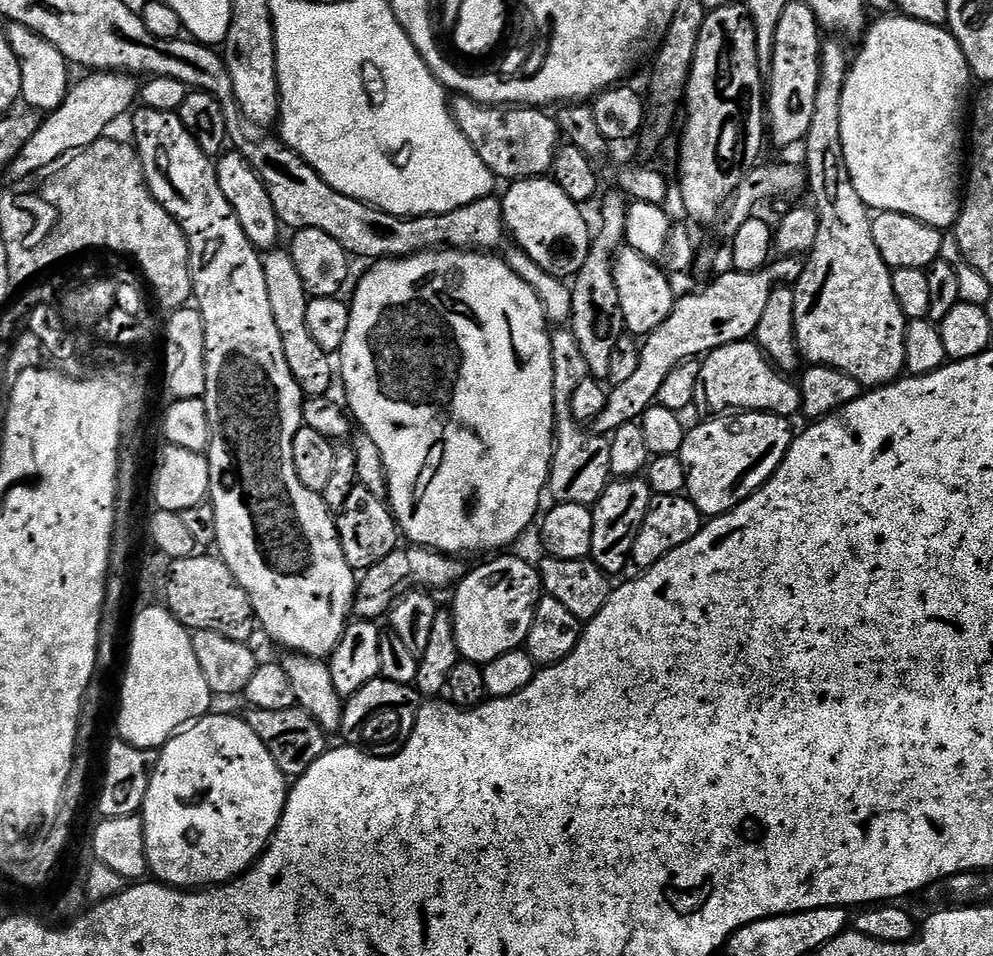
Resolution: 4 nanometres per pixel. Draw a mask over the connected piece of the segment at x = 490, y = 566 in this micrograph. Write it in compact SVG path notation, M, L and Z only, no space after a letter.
M512 554L485 559L488 561L473 572L465 571L464 579L454 588L456 597L450 605L454 634L461 657L472 664L483 666L502 654L523 649L534 622L534 610L542 595L539 567L527 564L520 556L508 555Z

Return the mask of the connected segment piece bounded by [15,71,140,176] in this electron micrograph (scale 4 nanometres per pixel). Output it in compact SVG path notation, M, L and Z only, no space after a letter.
M93 71L85 76L88 76L85 80L80 80L77 84L75 81L69 87L62 106L47 113L41 119L38 130L34 130L34 138L26 142L22 154L15 162L15 167L20 168L22 175L30 175L32 168L37 170L51 168L60 156L78 152L81 148L89 148L95 140L101 139L107 133L104 131L119 116L127 117L133 111L132 103L134 105L137 103L140 94L140 84L135 75Z

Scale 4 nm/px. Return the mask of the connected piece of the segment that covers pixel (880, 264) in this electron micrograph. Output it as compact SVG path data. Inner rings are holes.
M828 38L820 46L820 81L818 82L818 94L814 98L814 119L810 121L810 130L804 135L803 148L804 160L803 167L806 169L806 184L812 188L814 207L820 213L820 226L818 228L818 242L807 257L802 278L794 285L796 290L796 345L800 348L800 355L809 365L825 364L827 368L837 368L850 378L854 378L865 389L882 388L886 384L895 384L897 380L905 375L906 369L906 330L908 329L907 318L902 314L902 306L898 306L898 298L894 298L894 282L892 281L892 269L888 267L887 262L878 254L878 245L874 243L874 234L872 233L873 213L858 198L858 190L854 190L854 182L846 170L846 158L842 154L842 90L848 77L850 67L850 52L844 44L839 44L839 39Z

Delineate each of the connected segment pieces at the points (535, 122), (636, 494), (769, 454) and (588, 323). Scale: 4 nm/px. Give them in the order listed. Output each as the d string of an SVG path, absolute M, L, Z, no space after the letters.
M457 95L450 104L452 116L462 134L474 146L478 158L486 162L493 176L504 182L544 178L552 171L553 161L562 144L560 128L540 106L489 106Z
M616 478L608 485L608 489L598 498L596 504L591 505L594 518L594 538L592 539L592 555L594 563L610 578L616 578L619 572L623 573L628 566L628 559L632 556L634 542L638 530L642 530L642 522L646 522L646 514L650 510L654 493L644 478Z
M740 412L724 414L719 418L708 418L705 424L697 428L689 427L680 451L680 461L686 466L688 487L686 495L694 502L701 517L724 516L733 512L746 498L753 496L764 483L776 473L778 466L786 458L788 448L794 439L794 431L787 419L775 412Z
M623 191L612 192L604 200L604 205L600 208L600 232L598 231L592 237L592 249L590 254L586 254L586 266L571 281L570 287L573 296L573 310L570 319L570 327L574 338L578 338L580 347L579 359L584 359L584 364L589 368L591 375L595 379L604 382L608 380L610 374L610 357L614 354L614 346L626 334L624 319L622 318L622 302L618 302L618 286L614 280L614 261L616 253L625 247L626 239L626 220L628 218L629 197Z

